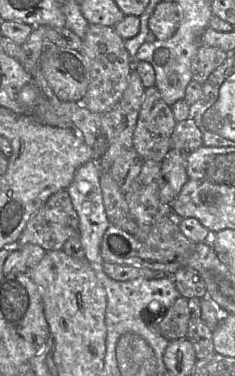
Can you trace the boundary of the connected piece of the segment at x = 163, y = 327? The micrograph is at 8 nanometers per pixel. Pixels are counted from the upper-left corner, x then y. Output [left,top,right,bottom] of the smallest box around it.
[144,296,192,341]

